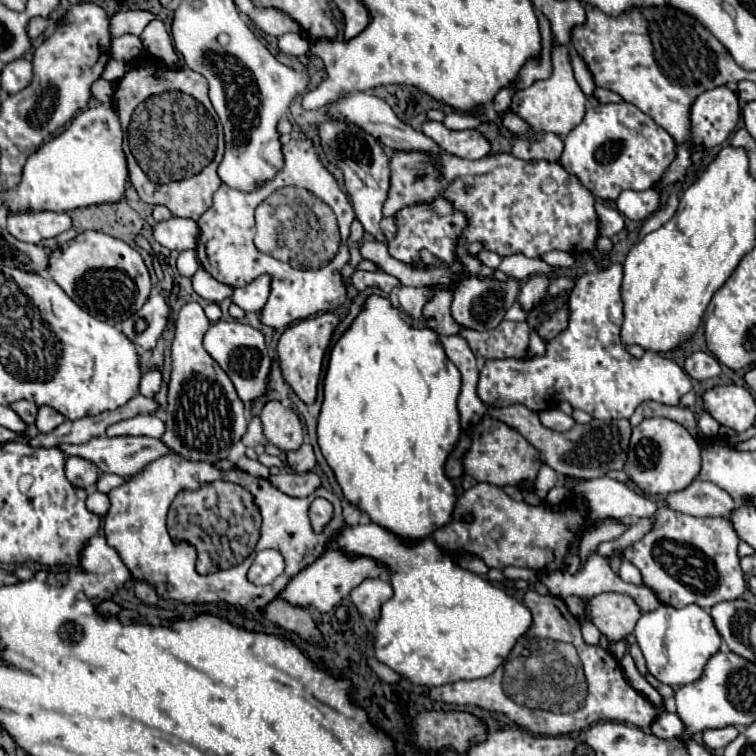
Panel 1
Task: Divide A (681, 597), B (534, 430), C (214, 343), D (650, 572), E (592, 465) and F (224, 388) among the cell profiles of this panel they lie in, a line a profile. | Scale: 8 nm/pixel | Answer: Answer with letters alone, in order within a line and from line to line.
A D
B E
C
F

